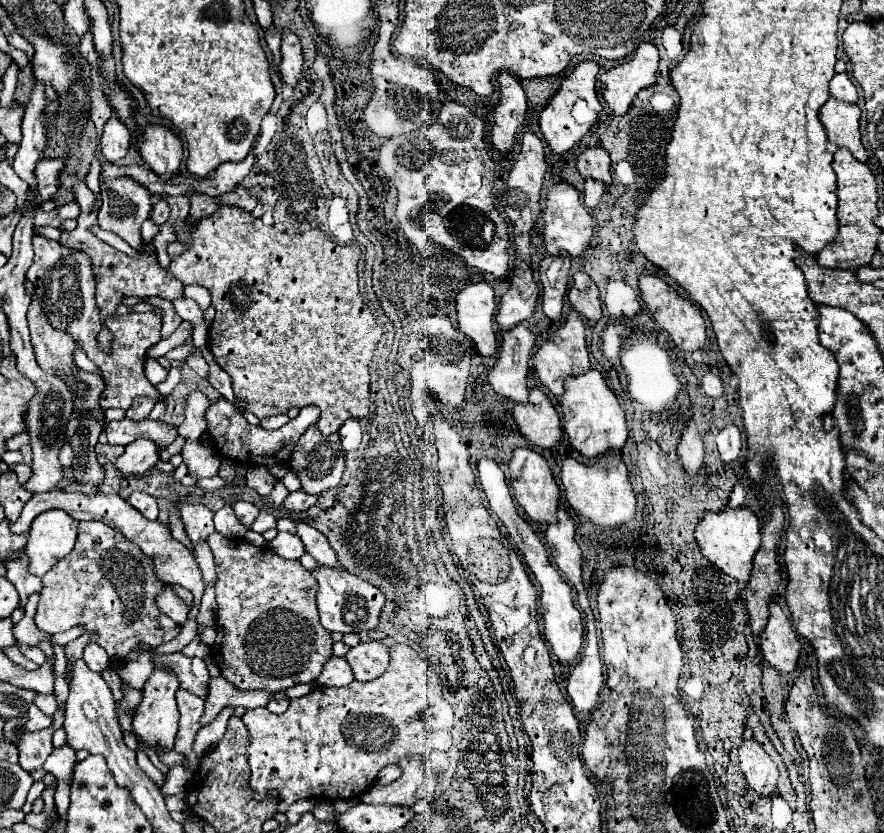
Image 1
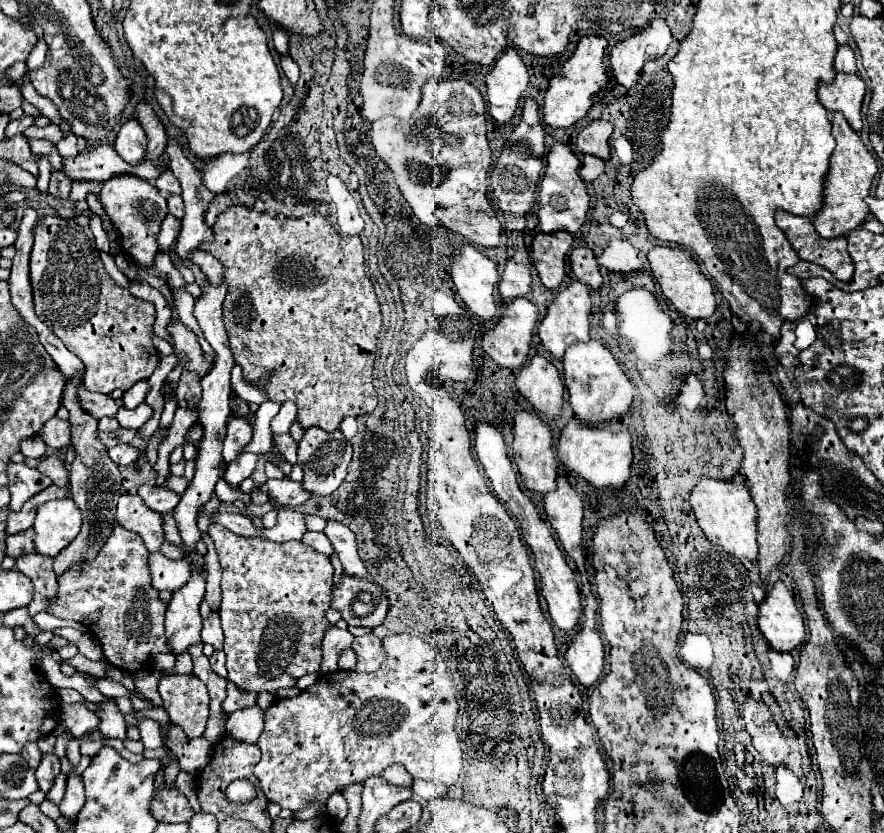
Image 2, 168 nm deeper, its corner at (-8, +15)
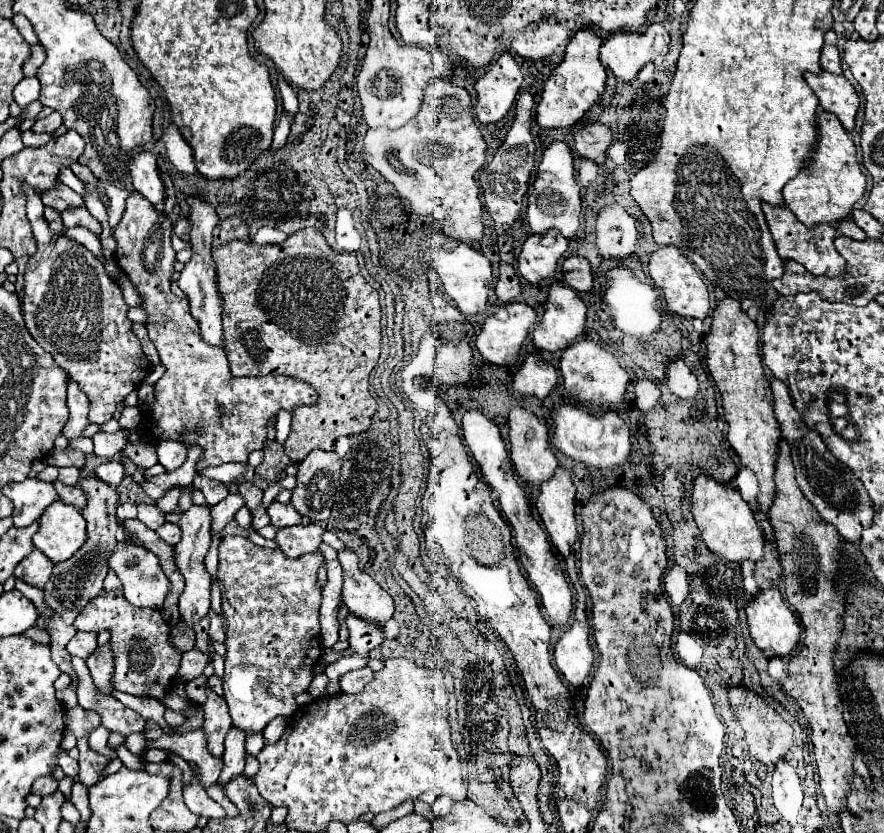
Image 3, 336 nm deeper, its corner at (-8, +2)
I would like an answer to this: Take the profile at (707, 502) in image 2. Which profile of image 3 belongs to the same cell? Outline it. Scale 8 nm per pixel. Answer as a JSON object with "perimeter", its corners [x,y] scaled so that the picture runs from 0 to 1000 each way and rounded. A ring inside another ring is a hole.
{"perimeter":[[[791,569],[784,576],[784,619],[793,636],[793,643],[804,663],[811,663],[816,670],[822,670],[827,675],[840,675],[845,670],[859,672],[863,667],[863,639],[854,627],[852,612],[847,605],[838,598],[838,593],[820,581],[809,579],[804,571]]]}

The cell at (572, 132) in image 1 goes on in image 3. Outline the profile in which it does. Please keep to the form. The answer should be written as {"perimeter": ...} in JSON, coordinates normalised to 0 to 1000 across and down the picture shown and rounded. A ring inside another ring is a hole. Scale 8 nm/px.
{"perimeter":[[[655,36],[641,53],[639,70],[628,79],[621,96],[614,101],[614,113],[607,125],[605,144],[612,154],[641,154],[648,151],[673,122],[684,106],[684,82],[678,72],[680,46],[673,36]]]}

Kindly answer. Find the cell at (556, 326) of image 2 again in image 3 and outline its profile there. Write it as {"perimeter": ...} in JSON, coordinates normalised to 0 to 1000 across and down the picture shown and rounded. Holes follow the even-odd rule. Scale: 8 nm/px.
{"perimeter":[[[623,339],[614,384],[603,396],[603,411],[612,420],[632,423],[662,399],[662,365],[655,353],[632,339]]]}

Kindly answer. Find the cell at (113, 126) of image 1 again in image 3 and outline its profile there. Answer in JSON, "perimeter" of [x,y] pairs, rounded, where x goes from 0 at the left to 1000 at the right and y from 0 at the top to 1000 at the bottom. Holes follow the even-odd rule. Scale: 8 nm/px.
{"perimeter":[[[160,182],[148,192],[148,214],[155,230],[160,230],[173,247],[180,247],[187,240],[187,221],[182,216],[175,187]]]}

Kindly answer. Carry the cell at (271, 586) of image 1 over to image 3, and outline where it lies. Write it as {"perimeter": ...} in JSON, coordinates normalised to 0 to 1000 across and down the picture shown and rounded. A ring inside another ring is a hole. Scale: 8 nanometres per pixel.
{"perimeter":[[[252,643],[248,653],[248,699],[252,715],[252,732],[259,749],[257,790],[252,828],[264,862],[264,872],[277,881],[298,879],[298,874],[313,860],[329,860],[336,852],[334,833],[345,831],[354,816],[352,802],[363,790],[361,771],[361,727],[363,711],[359,706],[359,684],[365,677],[361,665],[345,665],[340,670],[325,670],[316,660],[288,655],[277,643]]]}

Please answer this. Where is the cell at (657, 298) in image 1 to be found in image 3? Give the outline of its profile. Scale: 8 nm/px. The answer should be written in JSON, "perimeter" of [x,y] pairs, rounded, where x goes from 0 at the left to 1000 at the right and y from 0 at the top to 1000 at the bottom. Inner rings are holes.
{"perimeter":[[[748,295],[736,305],[734,312],[734,331],[739,334],[739,341],[750,348],[755,370],[768,379],[782,379],[782,382],[798,382],[804,375],[804,360],[802,360],[802,348],[798,339],[793,336],[791,327],[784,322],[779,310],[766,300],[764,295]]]}

